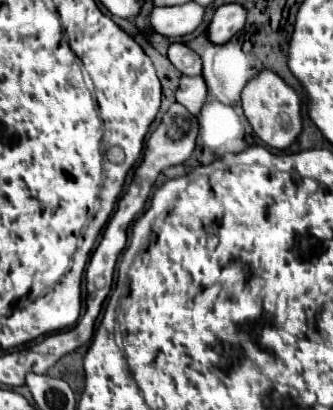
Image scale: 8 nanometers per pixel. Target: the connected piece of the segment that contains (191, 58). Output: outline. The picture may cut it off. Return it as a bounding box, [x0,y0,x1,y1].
[168,42,202,76]

